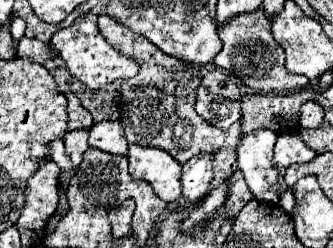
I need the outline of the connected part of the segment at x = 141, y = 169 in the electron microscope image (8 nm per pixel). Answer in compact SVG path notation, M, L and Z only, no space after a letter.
M129 146L129 174L153 186L157 196L173 202L181 196L181 164L163 148Z

